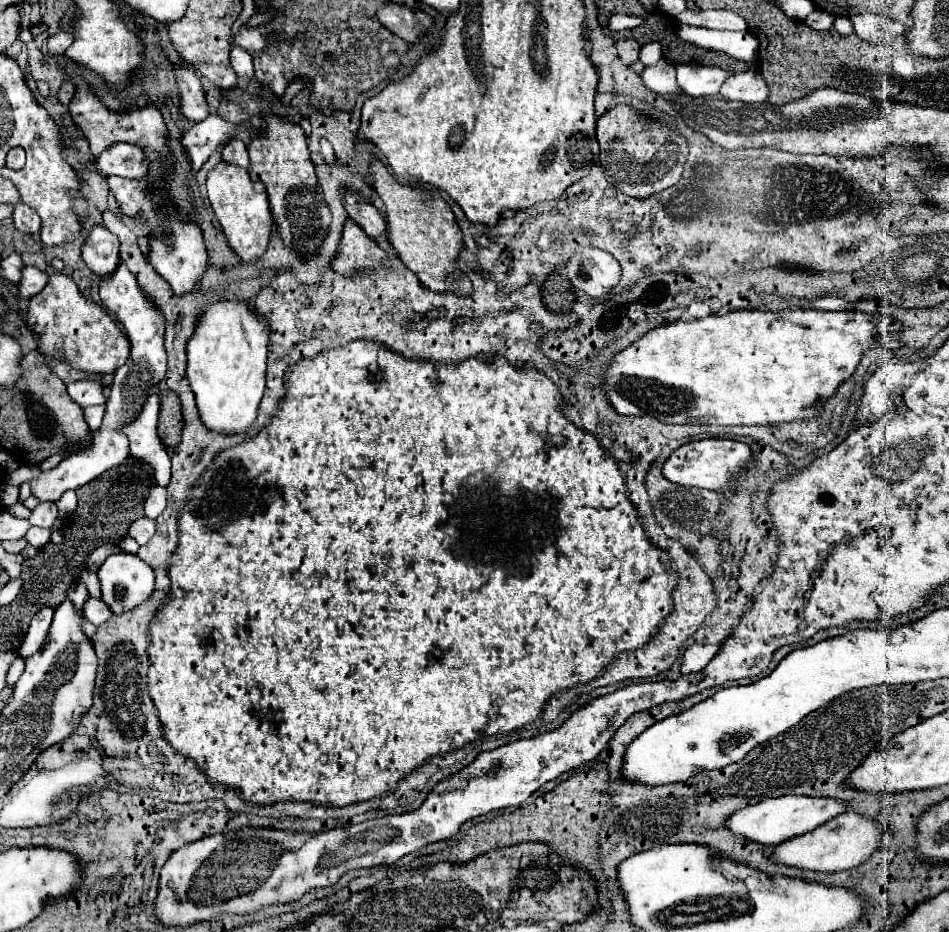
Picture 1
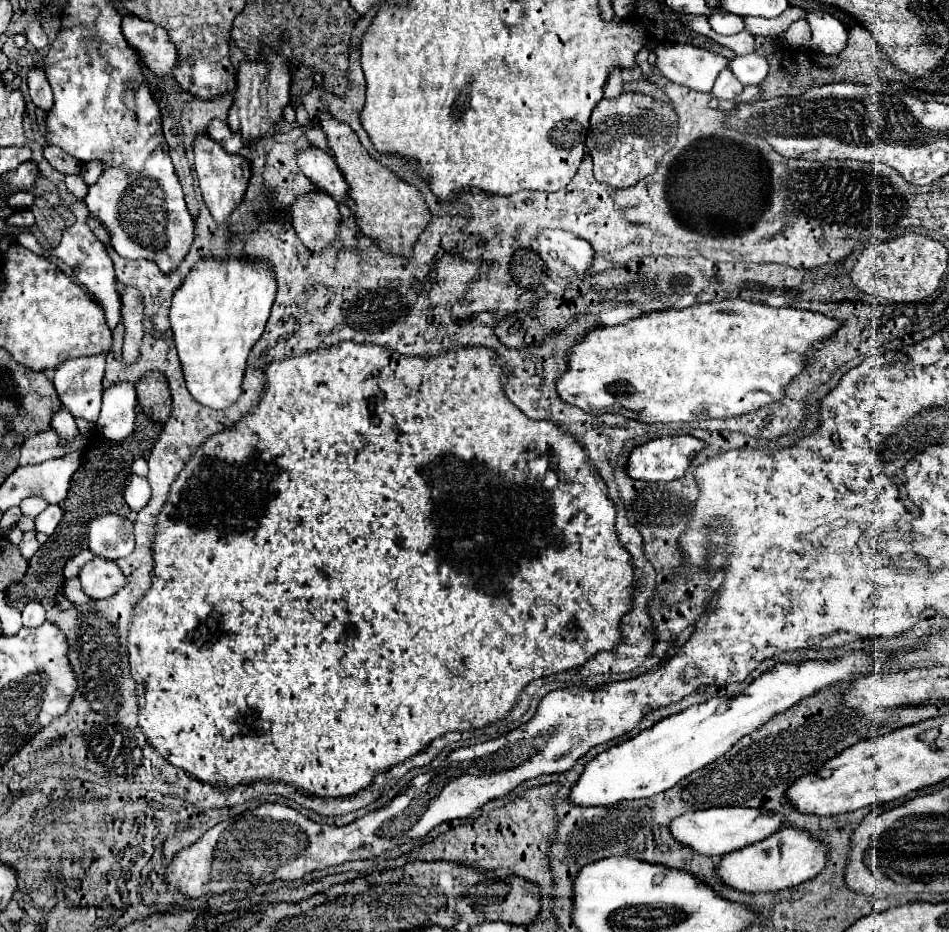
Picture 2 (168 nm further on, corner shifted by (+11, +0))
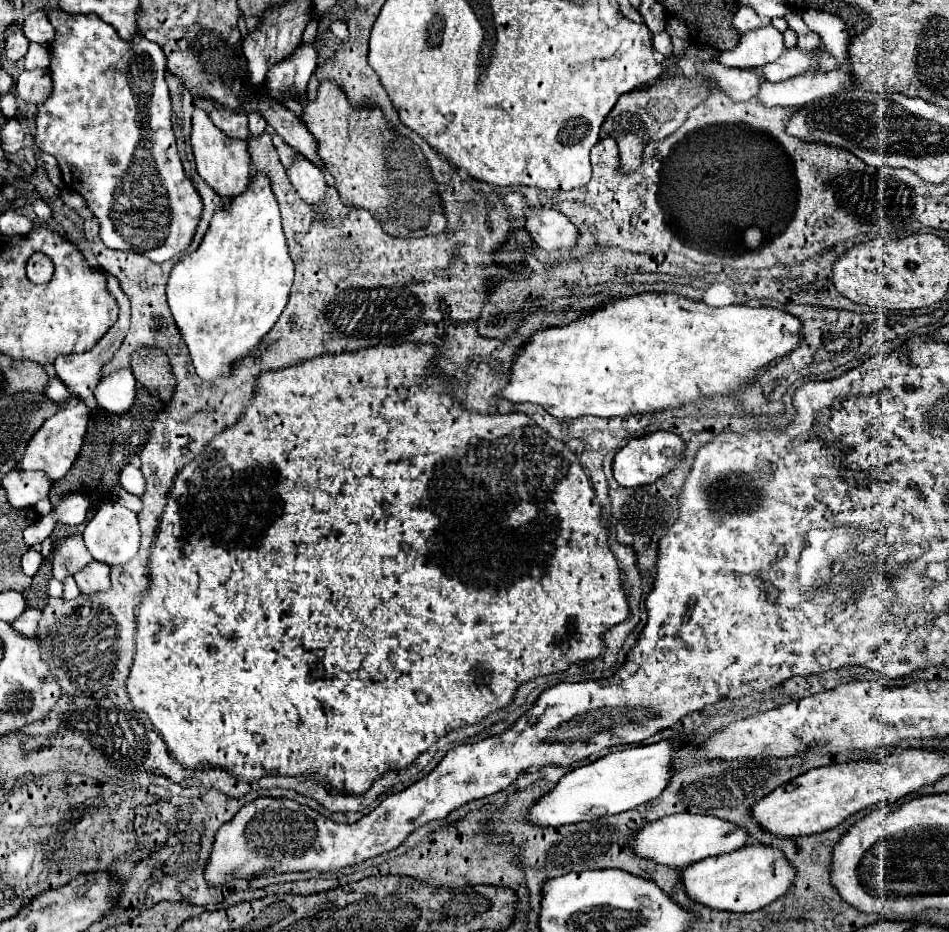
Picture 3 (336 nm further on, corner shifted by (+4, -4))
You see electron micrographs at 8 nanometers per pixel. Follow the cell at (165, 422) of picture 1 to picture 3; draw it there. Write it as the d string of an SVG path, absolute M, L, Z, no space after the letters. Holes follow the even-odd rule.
M141 348L131 358L131 370L135 380L163 404L167 404L175 390L175 376L169 366L169 358L157 348Z

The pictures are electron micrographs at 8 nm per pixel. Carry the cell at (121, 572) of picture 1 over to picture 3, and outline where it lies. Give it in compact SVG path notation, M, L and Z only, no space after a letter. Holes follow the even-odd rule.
M91 562L83 570L79 570L73 578L83 594L93 594L93 592L105 592L111 586L109 578L111 568L103 562Z

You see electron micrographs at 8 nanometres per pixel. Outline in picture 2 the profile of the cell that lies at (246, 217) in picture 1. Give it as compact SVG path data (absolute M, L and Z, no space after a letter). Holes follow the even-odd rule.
M196 134L194 138L194 170L198 176L198 186L206 206L210 208L218 224L226 222L234 208L242 204L248 180L250 180L250 162L242 154L228 154L218 142L208 134Z

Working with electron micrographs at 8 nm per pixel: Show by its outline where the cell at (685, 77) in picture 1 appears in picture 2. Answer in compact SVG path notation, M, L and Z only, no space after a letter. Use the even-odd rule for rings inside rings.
M748 54L748 56L740 56L730 60L728 68L736 74L736 78L742 84L760 84L762 78L768 76L770 64L762 54Z

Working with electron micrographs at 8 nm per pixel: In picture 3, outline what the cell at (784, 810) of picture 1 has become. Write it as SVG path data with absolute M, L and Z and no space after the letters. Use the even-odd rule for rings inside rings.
M673 814L643 826L633 838L633 852L655 860L665 866L685 868L693 862L701 862L711 856L721 856L733 850L739 850L747 844L749 832L735 822L725 822L723 818L701 816L701 814Z

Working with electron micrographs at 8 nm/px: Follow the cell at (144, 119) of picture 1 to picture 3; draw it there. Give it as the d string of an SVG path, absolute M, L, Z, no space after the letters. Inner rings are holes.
M53 10L49 16L53 28L55 28L55 40L51 44L51 78L53 78L53 94L51 98L41 104L37 110L37 132L35 132L35 142L37 146L55 156L59 168L61 168L61 178L65 182L65 186L69 186L71 190L79 192L85 200L87 200L87 208L95 214L95 218L99 220L99 236L103 240L103 244L107 248L117 248L117 250L133 250L135 254L145 254L149 260L153 262L165 262L171 260L179 254L183 254L197 230L197 224L201 220L201 198L193 186L193 182L185 176L183 172L183 164L175 146L175 134L171 128L171 100L169 100L169 90L165 84L165 54L159 46L155 46L155 56L153 58L145 58L145 42L135 42L135 44L127 44L119 38L119 34L113 30L111 24L103 22L101 18L97 18L95 14L67 14L63 10Z

